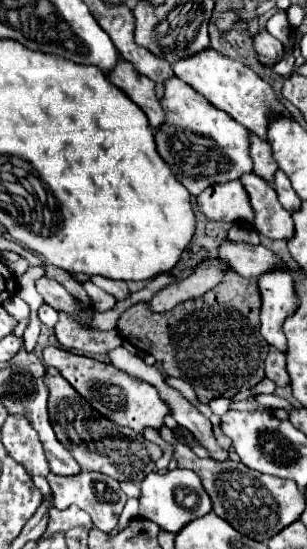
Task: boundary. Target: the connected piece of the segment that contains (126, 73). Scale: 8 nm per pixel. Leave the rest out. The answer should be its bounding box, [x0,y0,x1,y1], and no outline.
[107,60,165,130]

